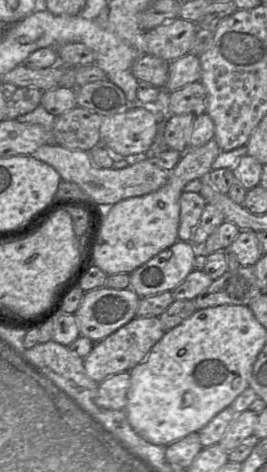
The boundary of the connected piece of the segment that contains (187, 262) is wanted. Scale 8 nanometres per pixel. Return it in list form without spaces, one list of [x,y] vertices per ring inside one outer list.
[[[178,239],[130,274],[130,288],[140,298],[172,292],[194,270],[196,255],[191,242]]]

